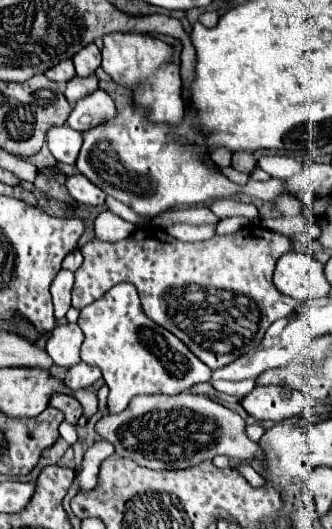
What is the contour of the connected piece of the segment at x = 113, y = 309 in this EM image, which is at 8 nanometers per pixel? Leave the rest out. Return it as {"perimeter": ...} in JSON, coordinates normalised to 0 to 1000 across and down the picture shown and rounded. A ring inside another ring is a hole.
{"perimeter":[[[355,537],[289,575],[247,582],[235,616],[253,628],[247,681],[289,688],[331,733],[331,783],[380,775],[392,756],[416,745],[542,745],[602,722],[633,722],[639,699],[530,635],[476,612],[458,612],[458,605],[422,590],[422,563],[398,537]]]}

